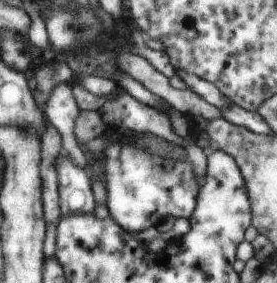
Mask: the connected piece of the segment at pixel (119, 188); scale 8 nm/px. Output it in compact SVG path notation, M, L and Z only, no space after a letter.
M111 142L101 153L107 164L105 184L110 217L125 232L135 235L151 226L159 226L163 218L191 218L196 209L199 186L193 166L185 160L168 160L149 154L139 146Z

